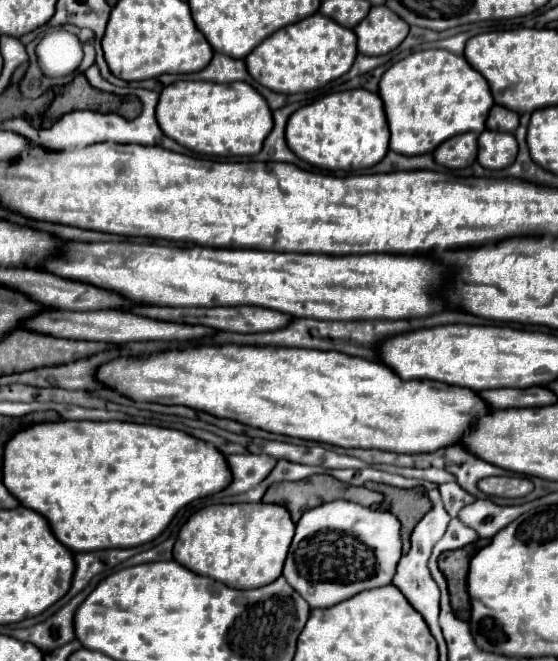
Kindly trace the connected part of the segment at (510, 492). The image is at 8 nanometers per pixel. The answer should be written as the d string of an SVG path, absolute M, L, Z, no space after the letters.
M498 476L498 478L482 478L478 488L486 496L500 496L500 498L520 498L526 496L534 486L524 476Z

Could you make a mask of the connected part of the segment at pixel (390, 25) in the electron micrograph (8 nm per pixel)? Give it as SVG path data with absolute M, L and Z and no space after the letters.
M372 6L370 14L354 28L358 52L364 56L382 56L400 46L408 36L408 24L396 18L386 6Z

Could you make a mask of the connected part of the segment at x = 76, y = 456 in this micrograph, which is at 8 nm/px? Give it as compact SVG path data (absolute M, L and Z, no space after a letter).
M46 422L12 436L4 446L4 486L22 506L40 512L54 536L70 552L134 548L152 542L174 514L196 498L228 486L230 474L222 452L186 432L132 422Z

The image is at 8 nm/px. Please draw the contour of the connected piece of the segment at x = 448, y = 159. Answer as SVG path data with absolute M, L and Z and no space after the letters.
M466 132L440 144L434 152L434 158L444 168L462 170L476 160L476 154L478 154L478 134Z

